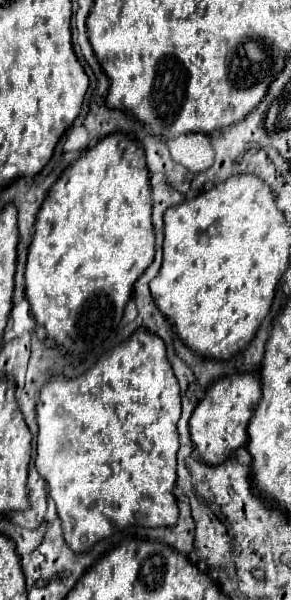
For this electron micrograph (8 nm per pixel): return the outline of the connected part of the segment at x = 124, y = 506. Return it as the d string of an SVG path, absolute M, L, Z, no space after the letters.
M140 329L136 331L128 341L120 343L116 349L112 349L108 355L100 357L92 371L86 371L80 377L64 379L64 377L52 377L40 391L40 401L36 405L36 419L38 419L38 441L36 441L36 467L38 473L48 483L48 493L56 503L58 517L62 521L64 539L66 545L74 551L90 551L98 541L110 537L116 529L124 529L130 525L142 525L142 527L174 527L178 521L178 507L174 497L174 483L176 483L176 453L178 453L178 431L176 423L180 417L180 387L174 377L174 371L166 359L166 347L160 337Z

